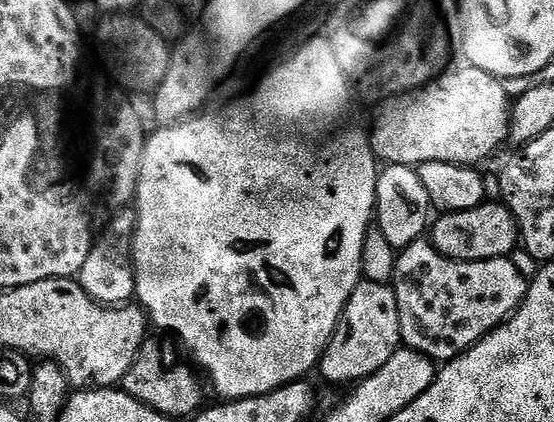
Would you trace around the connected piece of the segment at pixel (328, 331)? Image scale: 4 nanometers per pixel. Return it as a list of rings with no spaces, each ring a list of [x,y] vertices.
[[[323,34],[304,36],[277,64],[270,65],[261,74],[260,81],[245,96],[221,108],[209,107],[176,124],[157,127],[157,132],[153,136],[151,133],[144,141],[134,197],[136,232],[132,236],[130,257],[132,269],[136,271],[135,299],[144,309],[153,329],[161,328],[177,336],[188,347],[189,354],[196,359],[195,367],[201,373],[208,372],[207,383],[211,391],[213,388],[220,395],[221,401],[245,400],[270,394],[296,380],[305,379],[309,375],[307,372],[319,365],[348,305],[350,294],[354,294],[360,285],[364,275],[364,243],[378,212],[376,193],[380,190],[381,169],[372,152],[367,131],[362,124],[360,128],[359,122],[352,117],[352,91],[353,85],[342,66],[338,66],[338,58],[334,58],[328,37]]]

